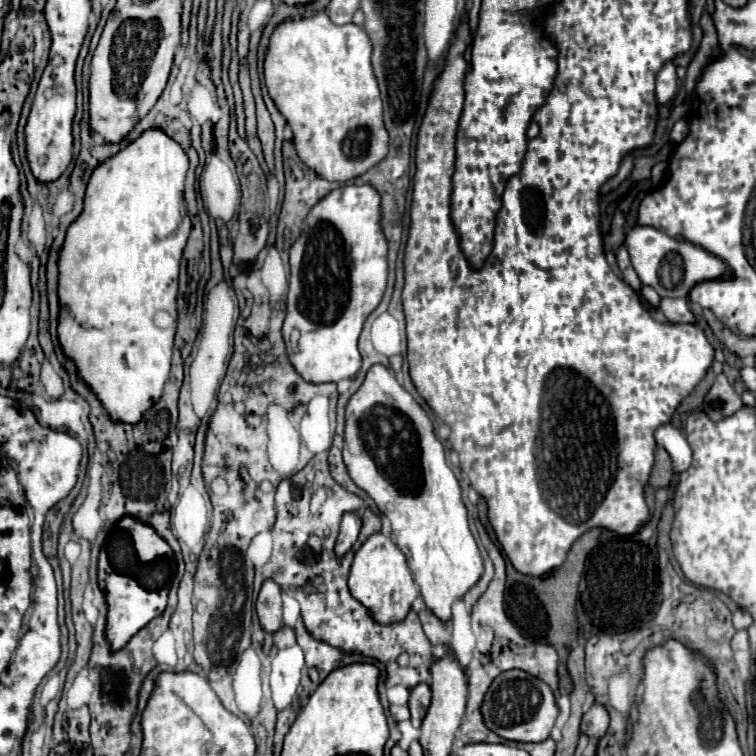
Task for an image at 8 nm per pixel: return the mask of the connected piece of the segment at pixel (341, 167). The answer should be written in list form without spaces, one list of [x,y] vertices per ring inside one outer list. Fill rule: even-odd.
[[[325,10],[311,18],[283,22],[271,34],[269,50],[265,54],[265,86],[277,110],[293,130],[297,156],[319,178],[329,182],[349,182],[359,178],[387,156],[389,136],[383,126],[383,106],[369,56],[371,44],[365,30],[355,24],[335,26]]]

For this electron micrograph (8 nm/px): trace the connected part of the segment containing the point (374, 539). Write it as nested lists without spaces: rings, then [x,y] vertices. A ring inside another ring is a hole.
[[[381,532],[369,536],[369,540],[365,540],[357,550],[349,574],[349,590],[351,596],[369,610],[371,618],[383,626],[405,620],[413,600],[419,596],[419,588],[407,568],[403,552],[391,542],[389,536],[383,536]]]

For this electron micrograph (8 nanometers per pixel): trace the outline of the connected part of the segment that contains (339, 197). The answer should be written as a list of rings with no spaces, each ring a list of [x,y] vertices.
[[[353,184],[333,190],[321,200],[303,222],[299,240],[291,246],[291,280],[287,296],[287,314],[283,322],[283,338],[287,344],[289,362],[297,374],[311,384],[339,382],[353,378],[361,368],[357,338],[365,318],[377,308],[387,282],[387,240],[379,226],[379,194],[369,184]]]

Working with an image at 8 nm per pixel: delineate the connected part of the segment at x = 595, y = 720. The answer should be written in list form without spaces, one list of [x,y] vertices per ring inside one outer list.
[[[593,704],[585,714],[583,714],[583,722],[581,722],[581,730],[589,736],[601,738],[607,732],[609,726],[609,714],[607,708],[603,704]]]

